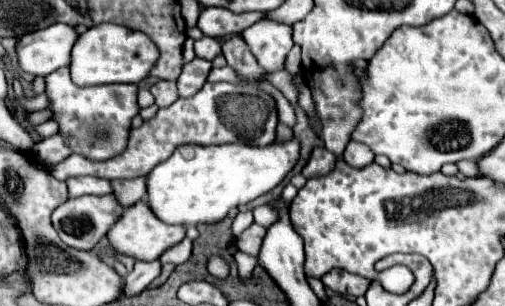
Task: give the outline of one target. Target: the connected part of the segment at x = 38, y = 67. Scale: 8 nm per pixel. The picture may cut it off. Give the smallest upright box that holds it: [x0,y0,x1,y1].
[16,23,78,75]

